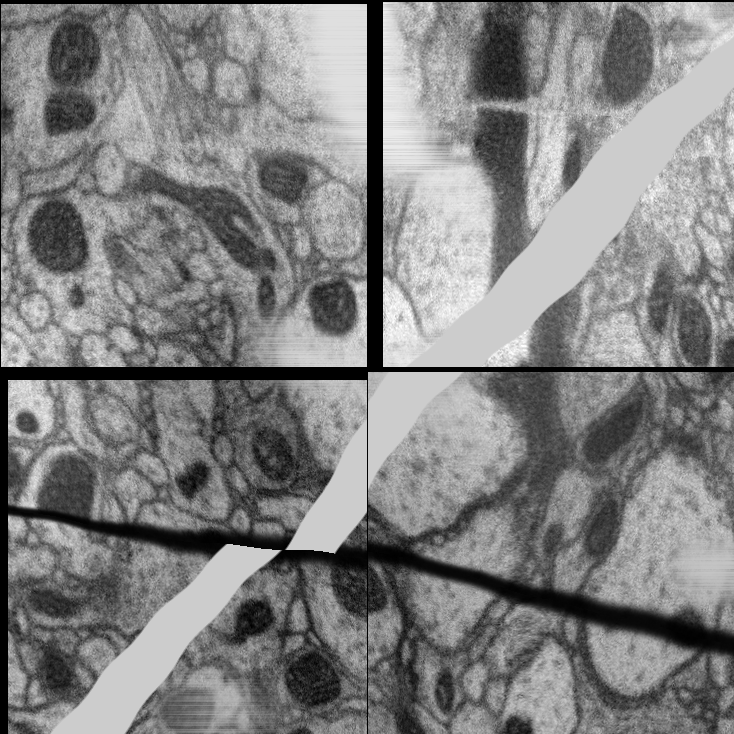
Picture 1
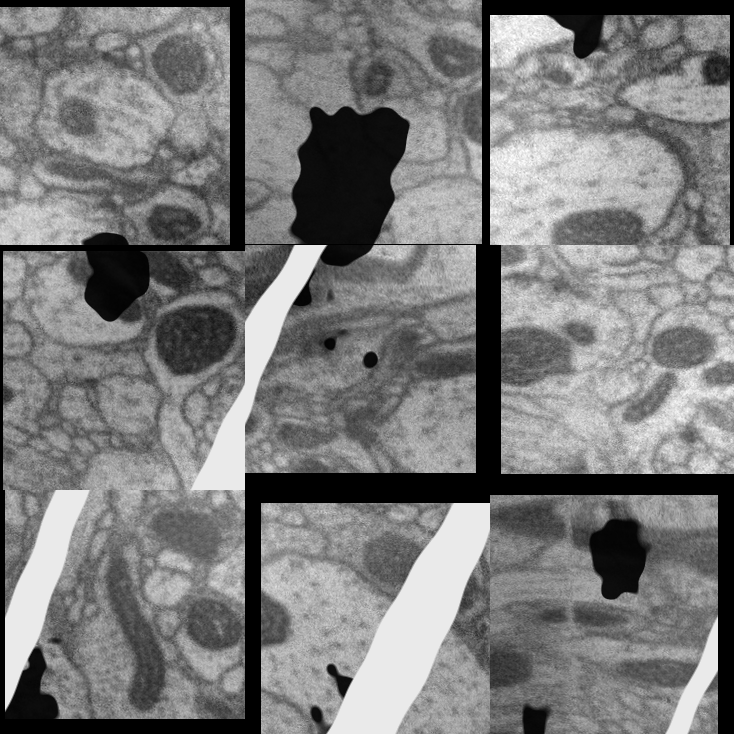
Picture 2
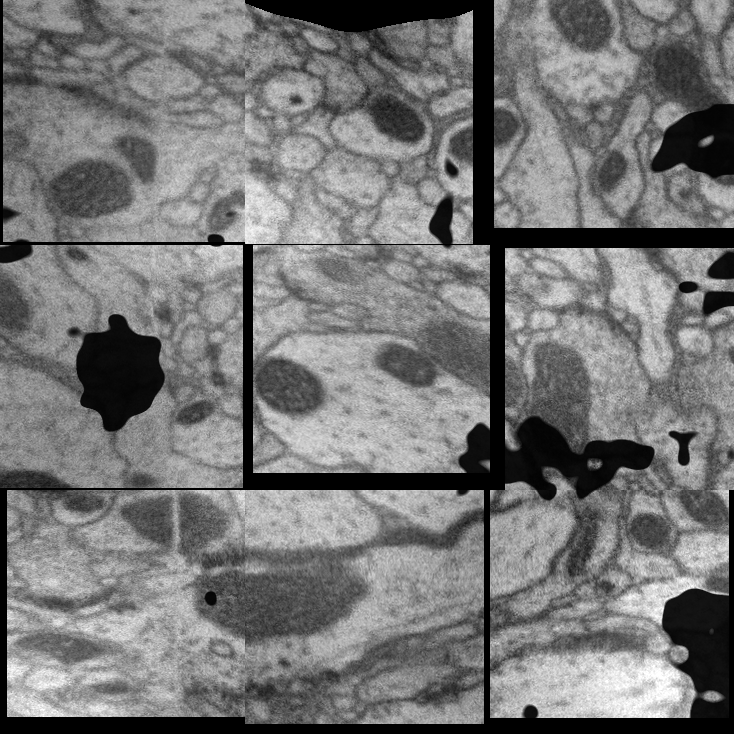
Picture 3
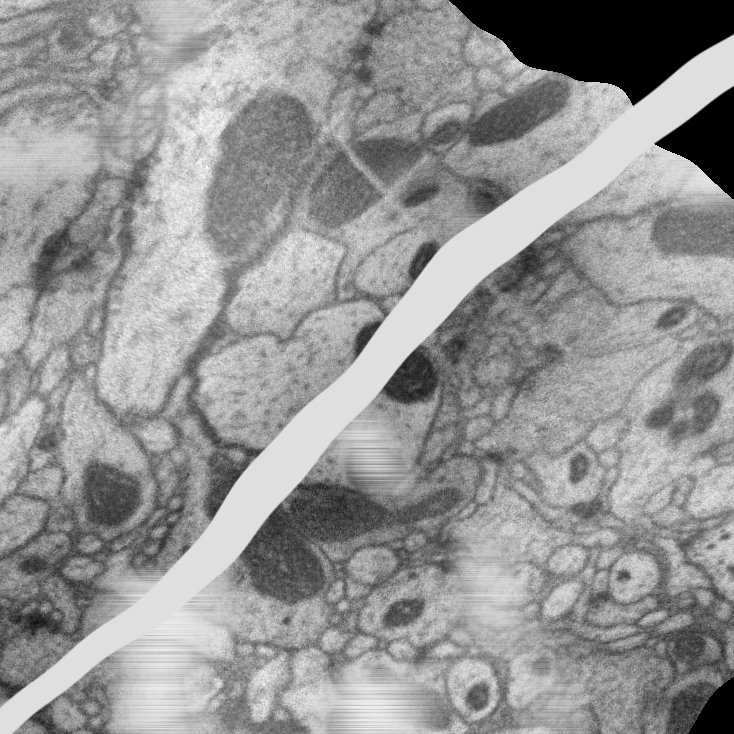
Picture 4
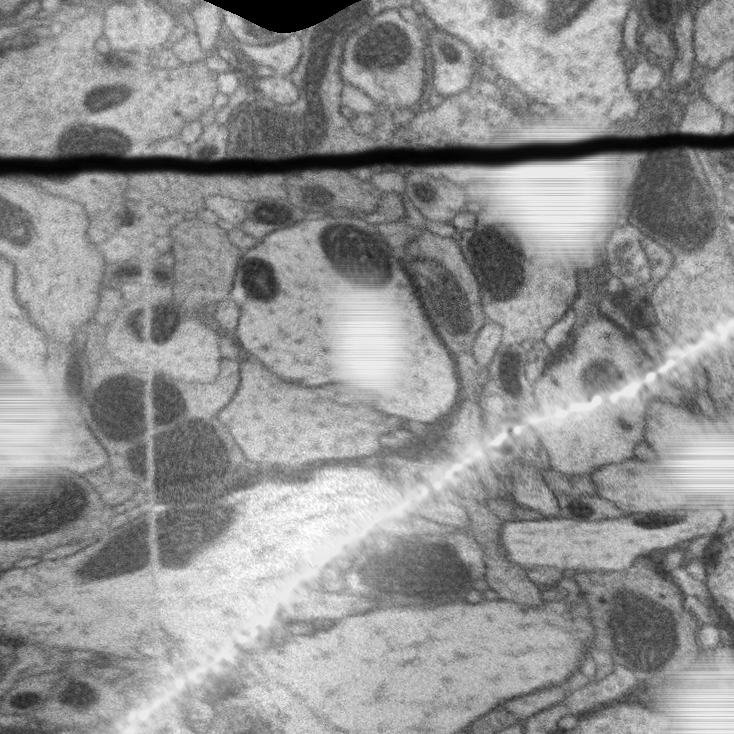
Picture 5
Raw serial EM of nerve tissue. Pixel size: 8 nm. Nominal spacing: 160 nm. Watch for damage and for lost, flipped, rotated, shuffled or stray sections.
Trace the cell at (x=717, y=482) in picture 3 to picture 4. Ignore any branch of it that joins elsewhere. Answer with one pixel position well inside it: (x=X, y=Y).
(x=53, y=589)

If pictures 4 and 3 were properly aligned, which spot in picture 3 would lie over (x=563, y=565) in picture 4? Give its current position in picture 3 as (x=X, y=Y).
(x=310, y=152)

